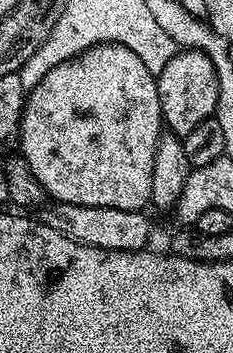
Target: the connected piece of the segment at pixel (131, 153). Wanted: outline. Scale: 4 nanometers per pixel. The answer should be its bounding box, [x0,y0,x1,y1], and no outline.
[17,44,165,212]

